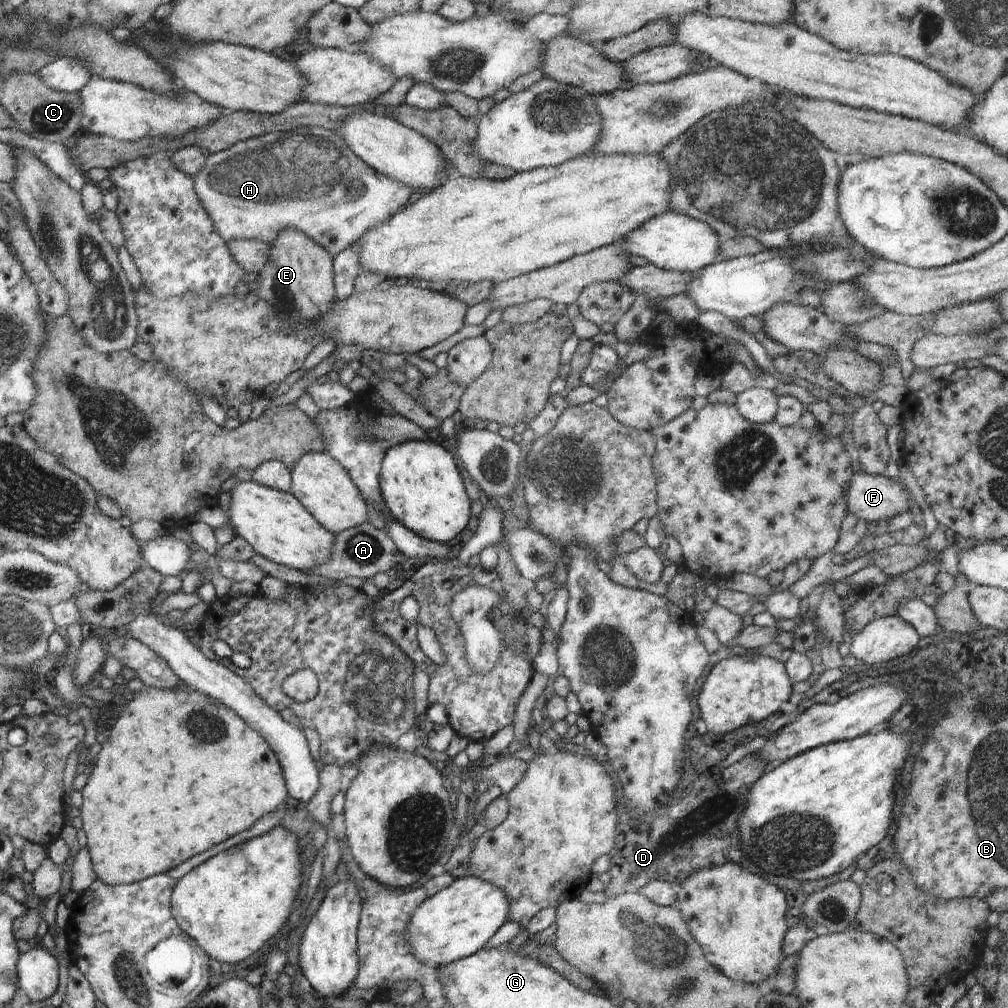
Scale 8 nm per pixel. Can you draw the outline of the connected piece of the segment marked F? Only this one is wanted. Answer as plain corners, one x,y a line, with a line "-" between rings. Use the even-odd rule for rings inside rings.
858,472
850,478
850,485
846,488
846,502
848,502
848,512
854,514
858,520
865,520
868,524
878,524
881,520
893,519
909,510
910,494
894,478

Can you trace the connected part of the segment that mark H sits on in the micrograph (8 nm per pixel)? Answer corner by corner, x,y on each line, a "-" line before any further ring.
319,127
269,133
212,153
198,174
192,176
192,182
204,212
225,242
246,238
270,245
282,230
294,228
308,234
308,238
322,246
332,259
354,244
364,232
384,222
388,216
394,216
408,203
414,192
408,184
394,182
370,168
348,150
342,136

